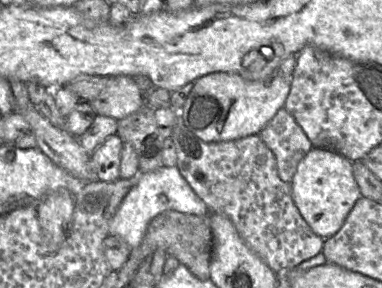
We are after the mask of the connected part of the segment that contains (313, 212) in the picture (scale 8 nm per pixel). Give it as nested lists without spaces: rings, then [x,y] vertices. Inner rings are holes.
[[[313,147],[299,162],[290,182],[292,198],[302,218],[323,239],[340,230],[354,204],[362,197],[353,176],[352,164],[333,150]]]

